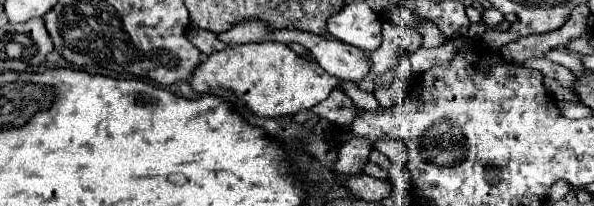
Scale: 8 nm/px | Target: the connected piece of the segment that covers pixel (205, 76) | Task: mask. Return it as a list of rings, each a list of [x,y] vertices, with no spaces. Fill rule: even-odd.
[[[276,41],[232,45],[224,51],[212,53],[204,57],[190,79],[196,93],[208,93],[212,89],[232,91],[246,105],[246,109],[258,117],[282,117],[308,111],[324,101],[338,83],[340,79],[326,73],[316,61],[306,61],[284,43]]]

